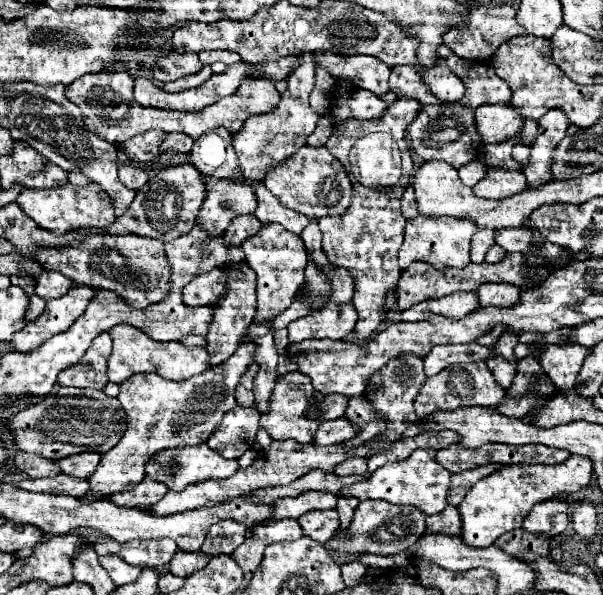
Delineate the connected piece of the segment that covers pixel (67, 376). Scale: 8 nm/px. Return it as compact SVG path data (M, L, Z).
M100 334L84 354L84 358L72 366L72 370L64 370L58 374L60 386L76 386L76 388L94 388L102 390L108 382L106 366L112 350L112 340L108 334Z

